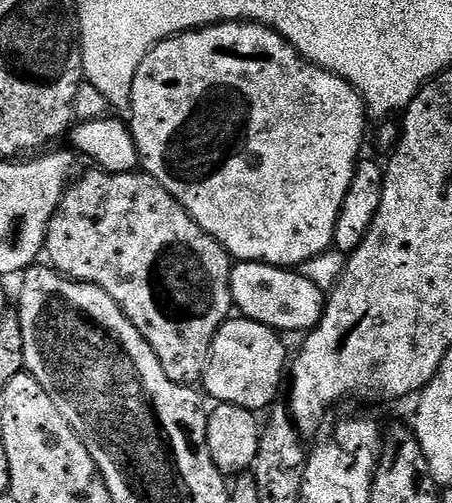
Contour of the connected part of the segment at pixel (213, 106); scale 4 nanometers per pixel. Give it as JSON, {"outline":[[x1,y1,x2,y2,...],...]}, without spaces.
{"outline":[[224,21,220,25,203,25,200,29,178,33,175,37,167,37,165,41,153,45,144,63,140,63,136,71,128,110,128,124,138,148,141,168,155,177,185,207,188,215,192,215,194,222,226,248,235,262,263,261,265,265,279,267,301,267,308,259,333,246,336,219,363,156,362,140,366,137,366,121,366,102,343,77,312,64,274,29,253,21]]}

